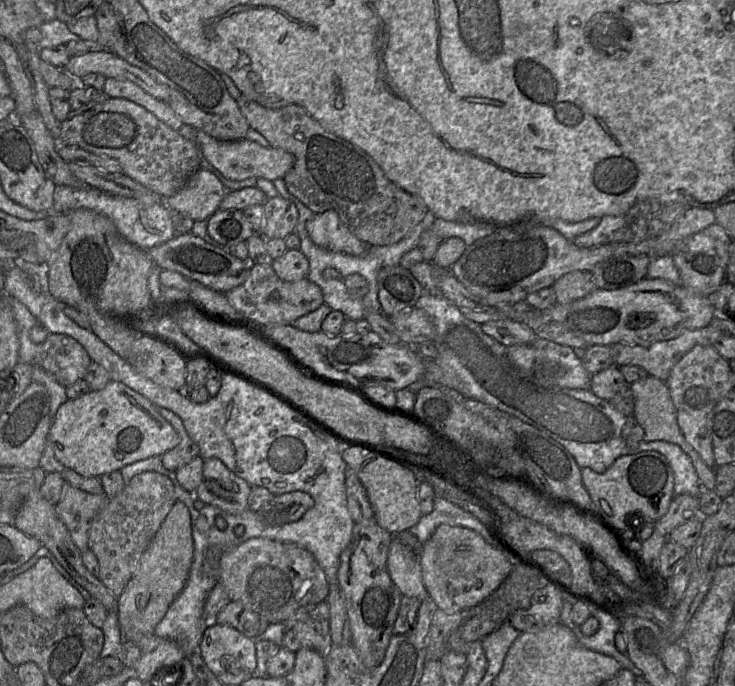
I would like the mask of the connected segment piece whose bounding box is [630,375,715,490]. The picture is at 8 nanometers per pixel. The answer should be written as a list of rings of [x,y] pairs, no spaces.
[[[648,375],[630,384],[634,397],[633,417],[642,426],[647,441],[666,441],[677,444],[690,457],[692,464],[701,482],[702,489],[715,490],[715,471],[707,466],[698,452],[686,441],[677,422],[677,411],[671,399],[670,391],[666,383],[660,379]]]

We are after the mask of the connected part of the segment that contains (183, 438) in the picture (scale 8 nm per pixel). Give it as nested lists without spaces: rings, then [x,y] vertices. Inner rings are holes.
[[[159,407],[161,415],[173,426],[179,435],[179,443],[161,455],[163,466],[170,471],[177,471],[180,467],[190,462],[199,455],[198,445],[188,435],[182,419],[169,409]]]

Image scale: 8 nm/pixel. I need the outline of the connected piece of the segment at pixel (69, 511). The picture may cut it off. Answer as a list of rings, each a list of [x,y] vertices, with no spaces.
[[[64,481],[61,497],[55,505],[55,510],[80,552],[89,548],[88,532],[91,522],[105,502],[104,494],[88,493]]]

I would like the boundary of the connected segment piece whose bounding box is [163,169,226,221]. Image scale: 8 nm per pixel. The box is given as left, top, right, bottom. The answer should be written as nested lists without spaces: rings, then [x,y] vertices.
[[[200,169],[174,195],[164,198],[164,204],[173,212],[186,214],[194,221],[207,221],[218,209],[226,190],[220,179],[209,170]]]

